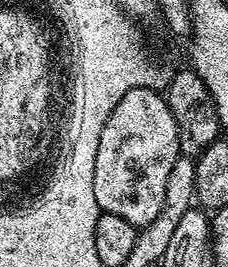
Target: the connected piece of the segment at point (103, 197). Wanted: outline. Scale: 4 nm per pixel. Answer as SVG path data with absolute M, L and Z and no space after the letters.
M154 88L129 90L113 106L101 130L101 142L97 142L93 190L100 213L117 214L125 222L146 226L163 208L169 170L180 155L178 126L166 99Z

